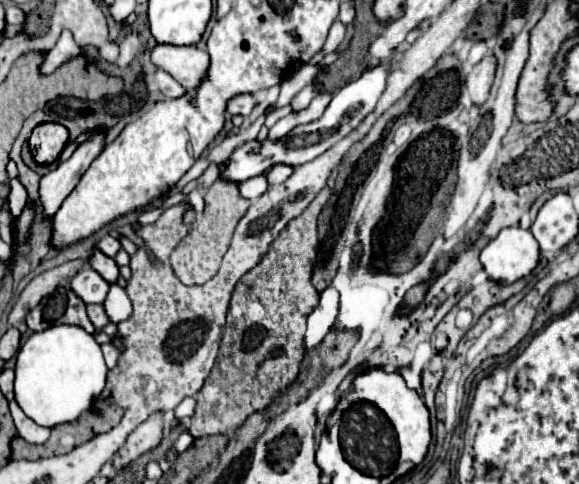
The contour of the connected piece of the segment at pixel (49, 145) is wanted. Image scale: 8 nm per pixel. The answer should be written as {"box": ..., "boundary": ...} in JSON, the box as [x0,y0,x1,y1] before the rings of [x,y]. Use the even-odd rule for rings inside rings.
{"box":[29,123,69,165],"boundary":[[[41,123],[33,129],[29,147],[31,147],[33,159],[41,165],[47,165],[47,163],[53,163],[61,155],[67,141],[69,141],[69,131],[63,125]]]}

